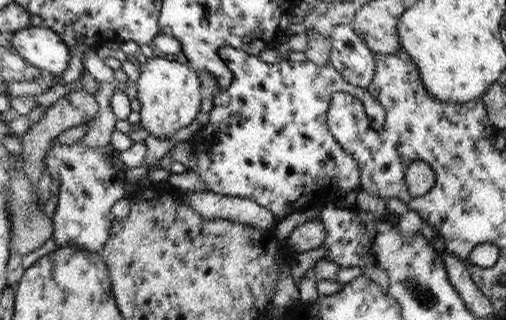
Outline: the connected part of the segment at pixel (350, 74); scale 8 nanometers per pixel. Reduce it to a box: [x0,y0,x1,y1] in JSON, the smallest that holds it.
[330,24,377,89]

